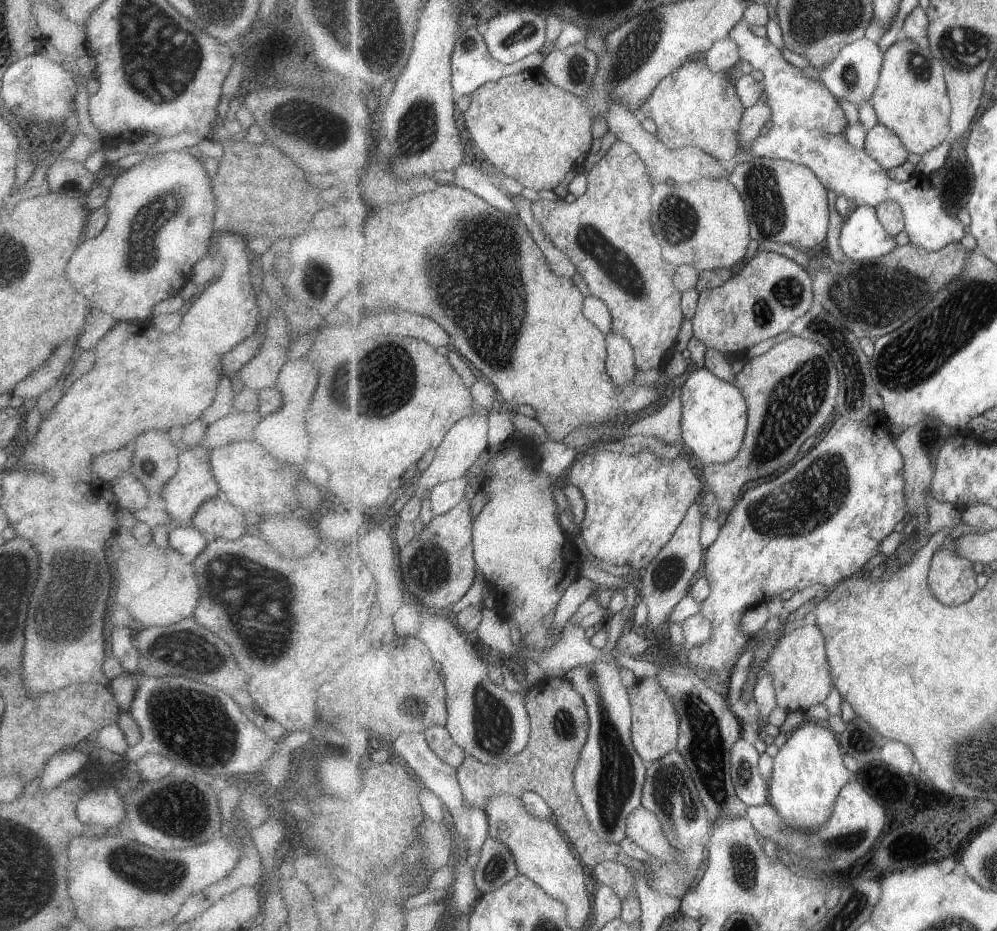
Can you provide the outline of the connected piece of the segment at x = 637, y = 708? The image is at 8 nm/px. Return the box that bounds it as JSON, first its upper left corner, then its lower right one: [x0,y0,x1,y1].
[629,677,680,764]

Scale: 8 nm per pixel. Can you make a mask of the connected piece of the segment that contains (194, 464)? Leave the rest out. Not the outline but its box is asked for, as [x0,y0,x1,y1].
[157,447,220,526]

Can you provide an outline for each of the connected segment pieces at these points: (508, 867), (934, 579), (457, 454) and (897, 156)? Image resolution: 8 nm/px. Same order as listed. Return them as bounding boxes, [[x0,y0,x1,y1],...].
[[475,837,520,894],[929,540,979,607],[420,411,488,491],[866,124,909,170]]

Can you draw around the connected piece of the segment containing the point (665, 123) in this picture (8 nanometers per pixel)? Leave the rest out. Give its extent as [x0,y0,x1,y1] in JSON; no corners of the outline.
[639,56,745,161]

